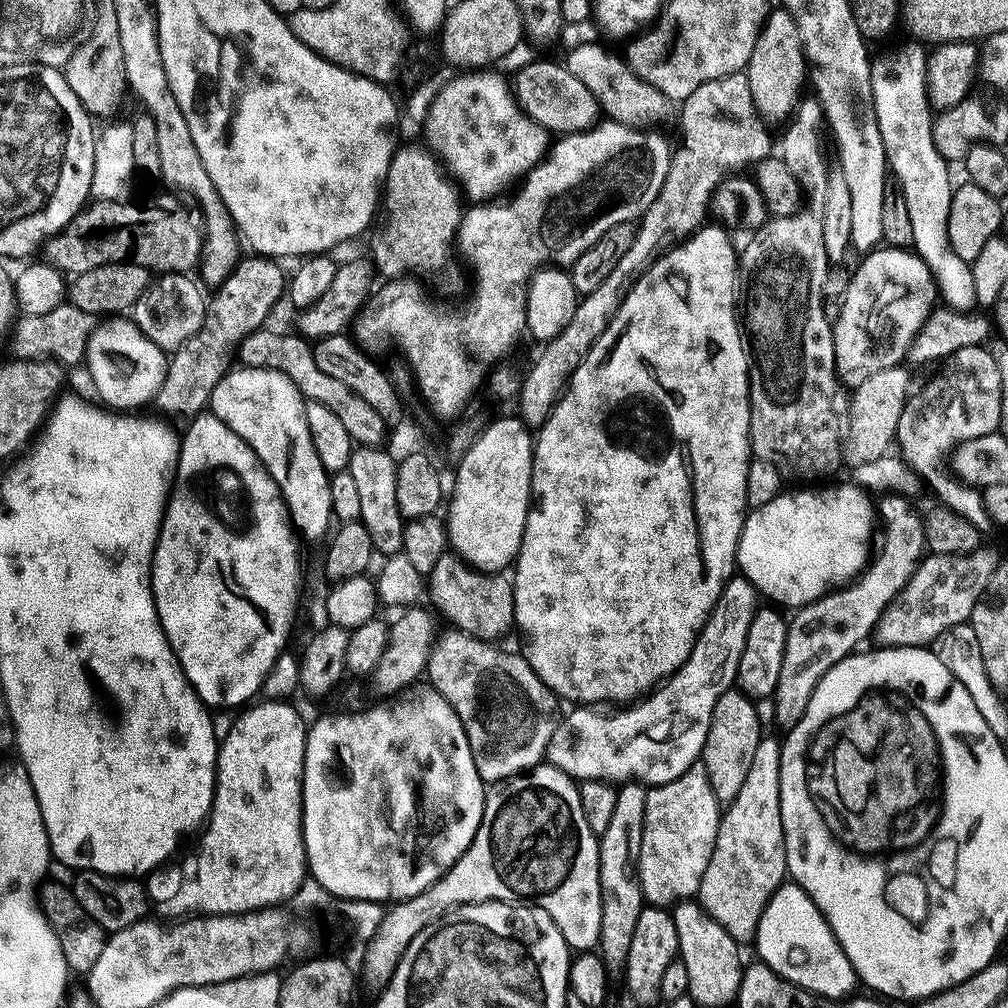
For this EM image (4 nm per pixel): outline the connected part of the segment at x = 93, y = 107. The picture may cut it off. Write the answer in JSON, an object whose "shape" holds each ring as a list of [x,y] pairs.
{"shape":[[[104,2],[99,5],[90,38],[86,38],[86,42],[82,42],[78,50],[74,50],[62,71],[70,90],[74,90],[78,102],[89,116],[108,116],[123,102],[124,92],[126,96],[129,86],[122,62],[122,42],[118,38],[118,14],[114,14],[112,3]]]}

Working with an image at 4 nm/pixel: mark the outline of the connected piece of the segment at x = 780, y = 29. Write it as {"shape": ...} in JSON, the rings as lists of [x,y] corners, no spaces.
{"shape":[[[777,6],[769,11],[754,42],[746,75],[750,82],[750,94],[754,94],[754,104],[760,117],[765,122],[787,121],[802,98],[800,86],[806,80],[804,43],[798,34],[798,22],[794,22],[787,8]]]}

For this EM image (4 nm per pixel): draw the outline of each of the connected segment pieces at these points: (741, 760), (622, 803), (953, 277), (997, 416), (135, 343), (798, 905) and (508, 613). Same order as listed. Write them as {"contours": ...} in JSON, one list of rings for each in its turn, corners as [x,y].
{"contours":[[[[733,686],[718,698],[718,702],[714,702],[714,710],[712,711],[712,721],[710,722],[710,730],[706,734],[706,742],[704,748],[700,751],[700,760],[704,765],[710,786],[716,795],[716,801],[721,806],[726,806],[734,798],[738,798],[738,790],[742,790],[742,781],[746,778],[752,765],[754,754],[758,751],[758,742],[762,735],[760,729],[760,716],[756,713],[753,697],[748,696],[745,692],[741,692],[739,687]]],[[[624,782],[617,787],[614,814],[610,823],[598,838],[600,846],[600,923],[599,951],[603,957],[621,957],[627,960],[630,941],[634,938],[634,926],[638,926],[638,914],[646,906],[644,891],[640,889],[640,847],[646,818],[645,785],[639,782]]],[[[909,40],[910,42],[900,48],[875,57],[871,66],[871,94],[875,118],[878,122],[878,130],[882,136],[884,153],[887,156],[891,173],[903,184],[903,193],[906,194],[906,206],[909,207],[910,226],[913,227],[912,248],[917,256],[926,262],[928,269],[936,280],[937,293],[941,301],[956,311],[971,311],[976,305],[974,298],[974,278],[969,261],[954,254],[949,244],[949,208],[954,191],[954,183],[950,180],[949,163],[938,151],[933,140],[932,125],[934,114],[927,93],[927,67],[928,52],[921,41]]],[[[980,345],[978,347],[966,347],[963,350],[955,351],[952,356],[949,356],[943,364],[939,367],[941,368],[938,374],[932,377],[916,394],[915,392],[907,399],[905,406],[903,406],[902,414],[900,414],[900,420],[897,426],[897,432],[895,436],[895,441],[898,448],[906,448],[908,456],[914,460],[916,466],[920,466],[926,474],[934,474],[930,472],[934,466],[938,466],[940,462],[940,452],[946,450],[946,446],[953,446],[954,448],[959,447],[961,444],[968,440],[973,440],[974,438],[984,437],[986,434],[997,431],[1000,428],[1001,420],[1001,370],[999,359],[993,354],[993,356],[988,352],[988,348]]],[[[126,318],[111,320],[114,321],[109,325],[97,325],[92,332],[84,364],[101,403],[112,410],[136,410],[155,399],[168,373],[169,359],[165,349],[150,342],[132,321]]],[[[795,882],[785,883],[768,899],[756,926],[755,944],[756,952],[760,955],[757,957],[767,968],[814,996],[839,1001],[858,984],[856,971],[840,949],[840,943],[824,921],[824,915]]],[[[449,550],[438,558],[434,570],[426,578],[426,592],[432,595],[437,608],[448,615],[449,620],[459,631],[469,632],[471,636],[478,636],[481,640],[495,641],[514,624],[516,607],[512,593],[513,581],[504,574],[482,572],[473,568],[460,555]]]]}

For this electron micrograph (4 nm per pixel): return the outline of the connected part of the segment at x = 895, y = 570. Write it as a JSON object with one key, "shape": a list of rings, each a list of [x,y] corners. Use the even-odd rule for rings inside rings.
{"shape":[[[896,540],[884,548],[884,564],[880,564],[880,572],[869,565],[872,572],[865,567],[854,582],[839,590],[833,590],[820,597],[812,604],[805,604],[791,617],[786,646],[782,654],[782,674],[778,674],[778,686],[774,693],[776,700],[776,720],[790,730],[806,714],[806,706],[812,697],[812,691],[818,682],[835,664],[853,655],[864,639],[871,637],[880,622],[880,615],[888,609],[888,605],[900,595],[907,586],[908,579],[916,573],[912,560],[918,564],[921,557],[916,555],[916,548],[904,548],[904,556],[896,556]],[[912,552],[912,556],[908,556]]]}

